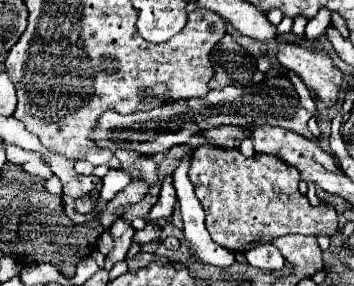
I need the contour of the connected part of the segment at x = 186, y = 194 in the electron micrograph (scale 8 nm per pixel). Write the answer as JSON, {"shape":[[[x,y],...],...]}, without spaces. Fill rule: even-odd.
{"shape":[[[190,153],[182,159],[174,173],[174,189],[182,207],[182,221],[184,221],[184,239],[188,243],[188,249],[194,257],[198,257],[203,264],[210,264],[220,267],[232,265],[235,259],[235,253],[218,247],[204,225],[204,211],[198,205],[198,199],[194,195],[194,187],[188,179],[188,161]]]}

